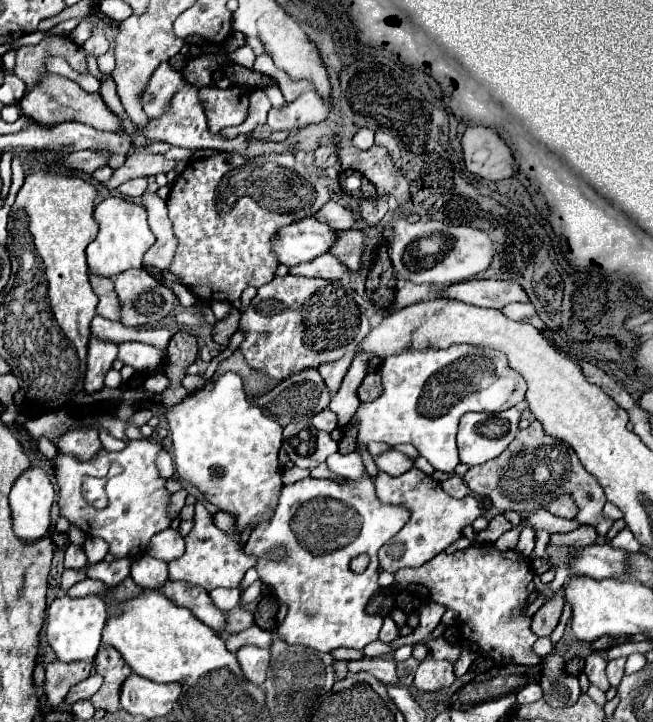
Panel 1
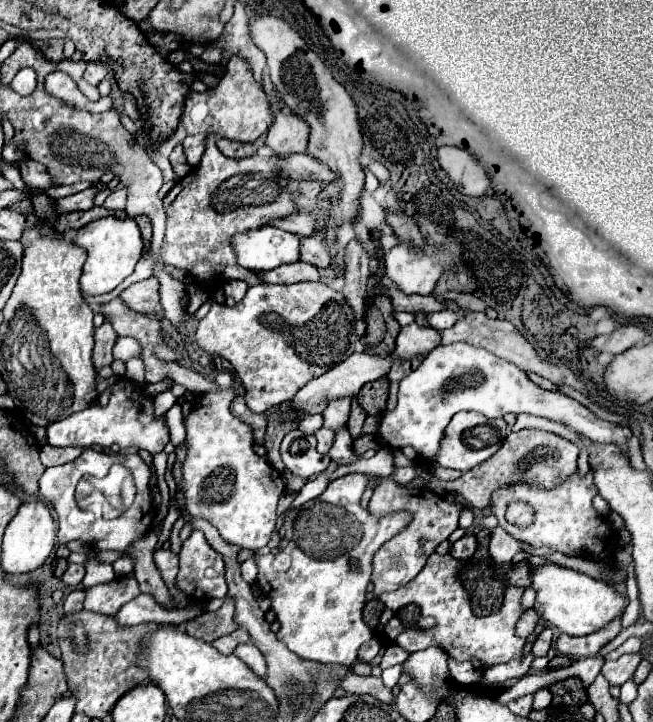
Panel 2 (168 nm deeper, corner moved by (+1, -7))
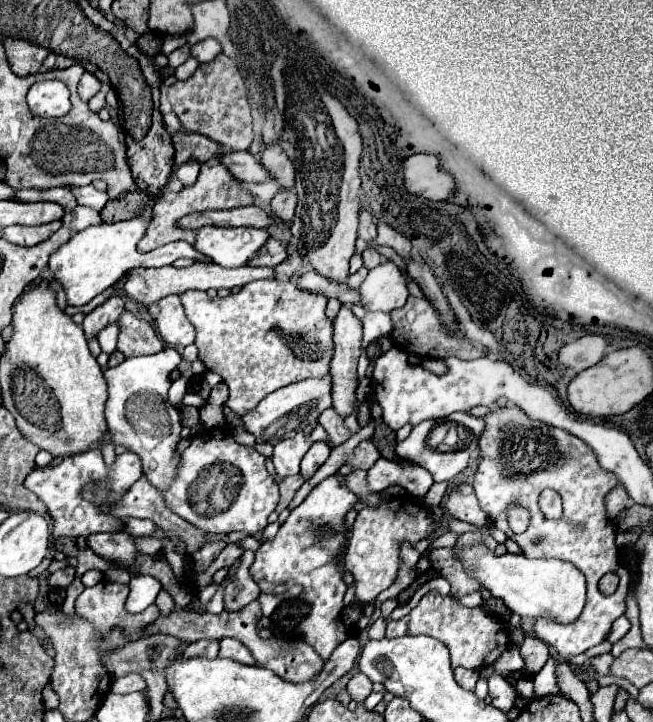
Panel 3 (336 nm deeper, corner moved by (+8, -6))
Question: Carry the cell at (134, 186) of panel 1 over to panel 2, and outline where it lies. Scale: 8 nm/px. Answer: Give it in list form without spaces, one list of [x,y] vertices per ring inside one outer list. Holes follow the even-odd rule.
[[[117,188],[105,198],[105,208],[109,208],[109,210],[125,210],[125,202],[127,202],[125,188]]]

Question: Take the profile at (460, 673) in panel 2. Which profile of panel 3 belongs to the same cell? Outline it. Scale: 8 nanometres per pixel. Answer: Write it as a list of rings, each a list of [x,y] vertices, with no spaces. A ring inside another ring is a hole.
[[[456,667],[456,669],[454,669],[454,679],[456,679],[456,683],[462,685],[462,687],[466,687],[466,689],[470,689],[470,691],[474,691],[474,685],[476,685],[478,677],[480,677],[480,671],[464,669],[464,667]]]

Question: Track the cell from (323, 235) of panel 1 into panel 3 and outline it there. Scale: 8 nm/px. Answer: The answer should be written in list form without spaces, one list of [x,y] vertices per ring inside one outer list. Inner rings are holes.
[[[202,227],[194,249],[208,255],[222,267],[242,267],[266,245],[270,233],[254,227]]]

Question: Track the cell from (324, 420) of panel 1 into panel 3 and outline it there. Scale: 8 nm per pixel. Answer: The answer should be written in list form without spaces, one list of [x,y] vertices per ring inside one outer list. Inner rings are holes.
[[[318,441],[318,443],[312,443],[312,447],[308,449],[306,457],[302,459],[302,475],[308,479],[316,473],[316,469],[328,459],[330,455],[330,445],[326,441]]]

